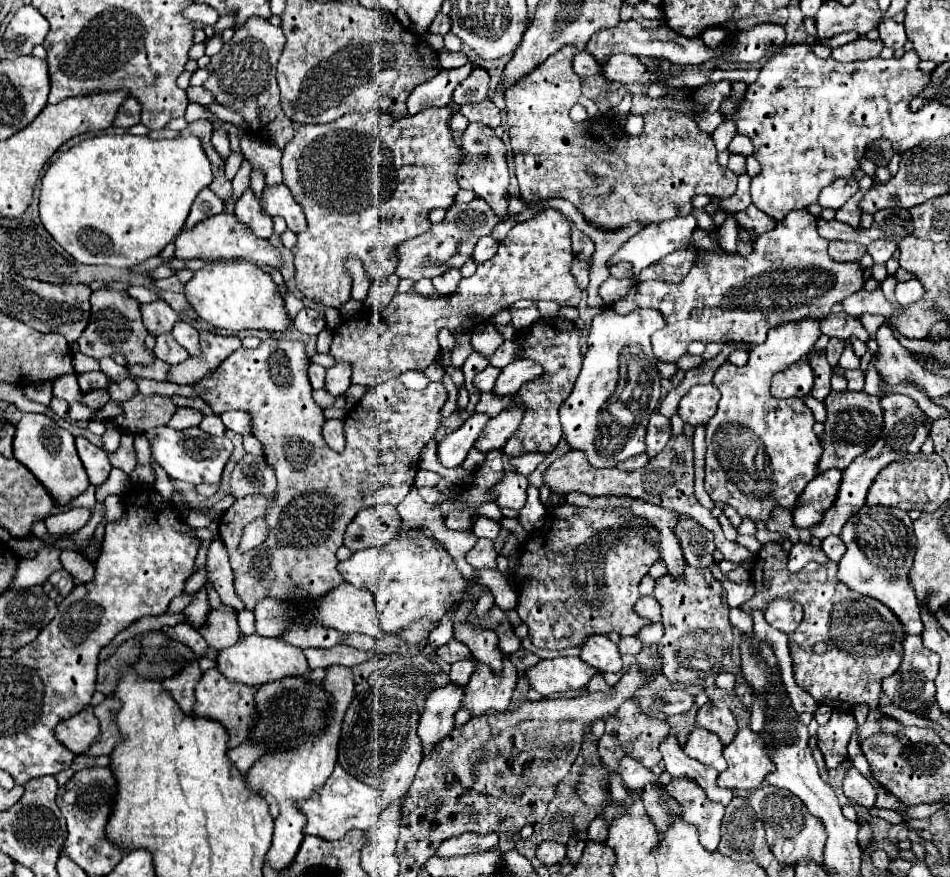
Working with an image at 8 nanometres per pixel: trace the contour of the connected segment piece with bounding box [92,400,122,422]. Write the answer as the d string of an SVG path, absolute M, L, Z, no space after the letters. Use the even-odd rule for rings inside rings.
M110 400L106 406L102 406L100 410L96 410L96 416L92 418L94 422L104 422L104 420L110 420L114 414L120 414L122 410L118 410L118 402Z

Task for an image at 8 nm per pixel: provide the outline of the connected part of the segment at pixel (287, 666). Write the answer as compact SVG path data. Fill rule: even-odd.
M252 634L252 636L244 636L234 646L220 650L218 670L230 682L260 686L262 682L274 682L276 678L284 678L288 674L306 674L308 664L302 650L282 642L282 638L264 638L264 636Z

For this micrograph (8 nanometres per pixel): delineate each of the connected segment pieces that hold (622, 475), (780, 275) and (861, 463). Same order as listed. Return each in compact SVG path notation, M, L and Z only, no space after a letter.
M680 434L676 438L670 438L670 442L666 444L666 450L662 450L662 454L658 454L656 458L648 460L648 464L640 470L634 472L622 472L616 468L594 468L588 460L586 454L580 450L570 450L564 456L556 458L548 470L544 472L544 486L550 490L550 494L558 496L560 500L564 500L570 492L582 492L588 496L630 496L630 498L638 498L656 506L662 506L666 510L678 512L678 514L686 514L696 518L704 528L708 528L716 540L716 548L724 554L726 560L734 562L734 564L742 564L748 562L750 558L754 558L748 550L744 550L742 546L738 546L736 542L728 542L724 538L724 532L718 524L718 518L714 518L710 514L708 508L704 508L696 496L694 496L694 458L692 458L692 442Z
M794 210L790 212L782 222L776 224L774 230L758 236L754 240L754 250L750 256L740 256L738 252L726 252L722 250L720 246L714 248L714 250L704 250L704 248L696 248L696 264L690 268L690 272L686 274L686 278L680 282L680 284L672 284L672 282L662 282L662 280L648 280L648 282L640 282L636 286L632 286L632 290L628 292L628 296L624 300L620 300L618 304L614 304L616 310L622 310L622 312L630 312L632 308L640 306L640 308L656 308L662 312L664 320L666 320L666 326L662 330L658 330L652 338L652 346L654 346L654 356L660 358L660 360L666 360L666 362L676 362L678 356L686 354L688 346L692 342L752 342L752 344L762 344L768 336L768 332L776 326L782 326L782 324L788 324L788 322L800 322L804 318L822 318L830 312L830 308L844 300L846 296L850 296L852 292L858 292L860 288L864 286L864 280L862 280L862 266L856 264L856 262L838 262L838 260L832 260L830 254L828 254L828 240L822 238L816 230L814 230L814 216L810 216L806 210Z
M892 394L892 396L884 396L880 400L880 406L884 410L884 428L882 428L882 436L878 438L878 442L874 446L870 446L864 454L860 454L844 472L842 472L842 482L840 482L840 490L838 496L834 500L834 504L826 510L826 514L822 516L822 522L818 522L816 526L810 526L808 530L812 532L812 536L824 540L830 534L840 534L842 526L848 522L848 518L852 514L856 514L864 504L866 504L866 494L868 488L872 486L876 474L890 462L904 458L906 454L918 454L920 446L924 444L924 440L928 438L928 430L922 426L922 410L916 406L916 402L908 396L900 396L900 394Z

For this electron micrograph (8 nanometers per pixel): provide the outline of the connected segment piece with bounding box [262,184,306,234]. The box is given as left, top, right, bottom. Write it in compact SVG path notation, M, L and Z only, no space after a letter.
M276 184L276 186L264 186L264 192L262 192L262 206L264 206L264 212L268 216L282 216L288 224L288 228L292 232L302 232L306 230L306 218L304 218L304 212L302 208L294 202L290 190L284 186L284 184Z

